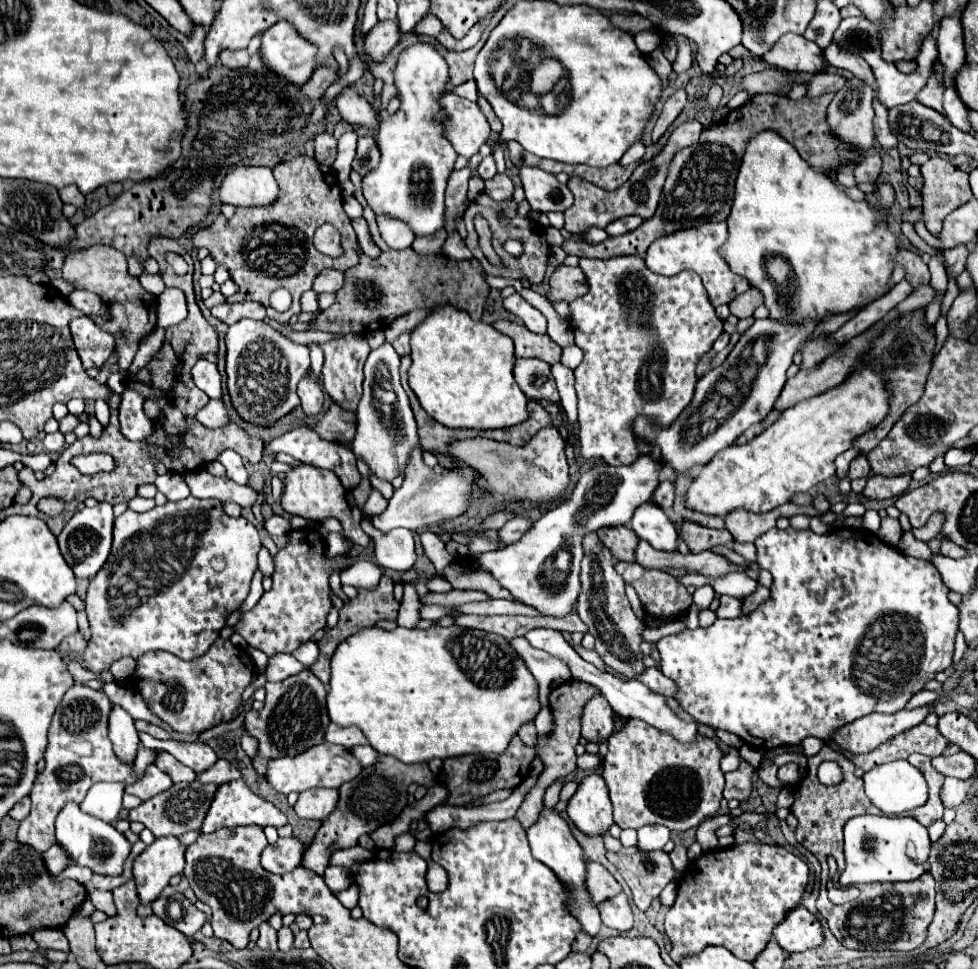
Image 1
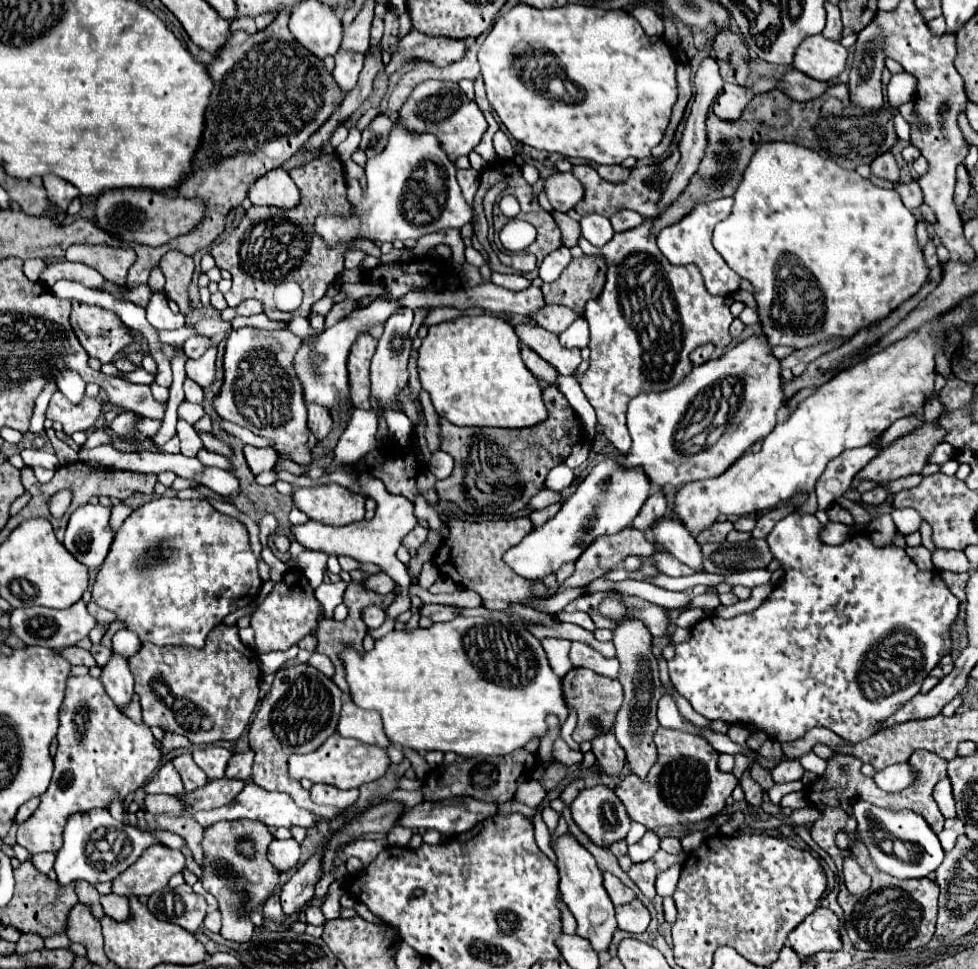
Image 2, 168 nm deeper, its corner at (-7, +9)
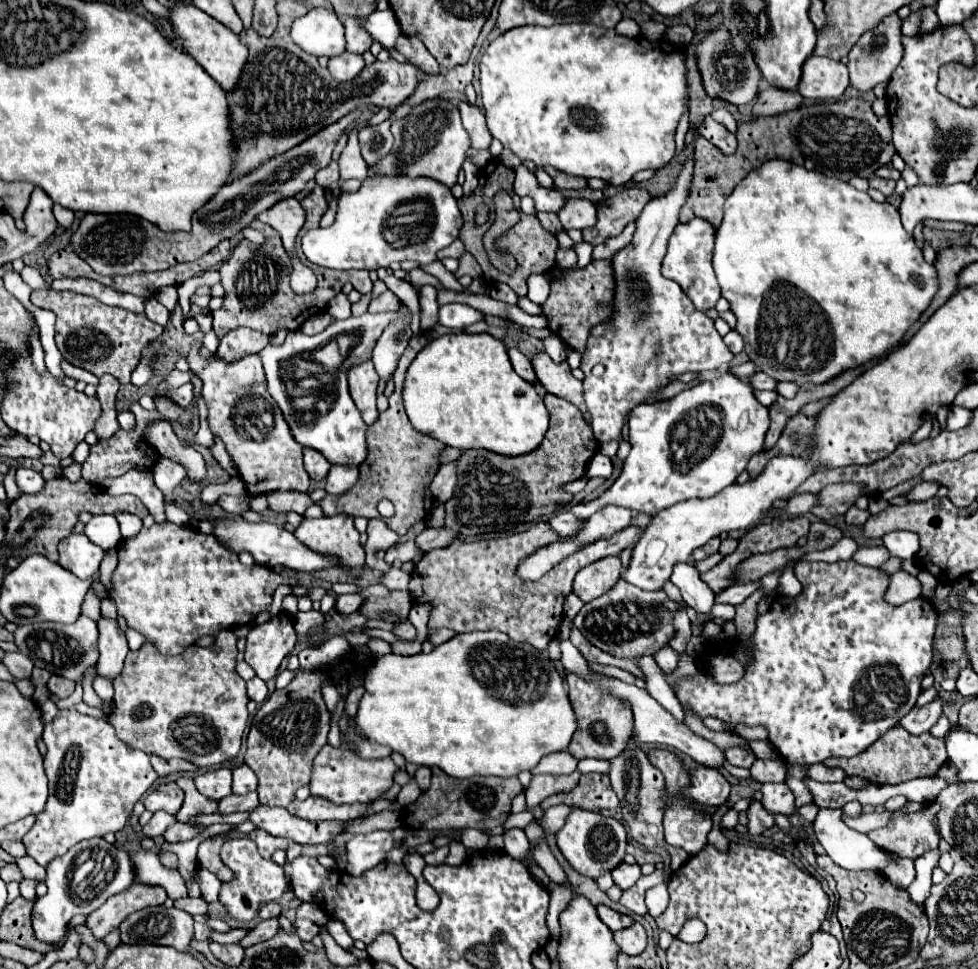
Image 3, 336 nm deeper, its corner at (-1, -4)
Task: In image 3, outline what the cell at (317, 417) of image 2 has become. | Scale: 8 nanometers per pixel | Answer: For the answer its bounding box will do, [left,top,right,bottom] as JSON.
[303,447,331,479]

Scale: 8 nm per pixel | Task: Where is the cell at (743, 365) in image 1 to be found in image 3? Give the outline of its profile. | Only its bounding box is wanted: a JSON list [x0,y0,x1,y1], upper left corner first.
[565,371,767,517]

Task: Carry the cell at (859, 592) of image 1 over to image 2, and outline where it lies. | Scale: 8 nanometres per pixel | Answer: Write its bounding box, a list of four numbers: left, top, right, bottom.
[669,514,959,742]

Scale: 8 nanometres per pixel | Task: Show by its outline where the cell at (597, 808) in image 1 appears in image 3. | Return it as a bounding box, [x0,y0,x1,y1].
[557,807,627,879]

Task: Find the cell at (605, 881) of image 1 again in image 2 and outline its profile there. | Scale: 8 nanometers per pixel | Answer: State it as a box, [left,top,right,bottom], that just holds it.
[603,872,635,906]

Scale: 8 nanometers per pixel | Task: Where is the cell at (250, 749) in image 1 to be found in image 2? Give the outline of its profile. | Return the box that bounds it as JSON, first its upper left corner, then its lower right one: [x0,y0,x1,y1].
[225,750,254,780]

